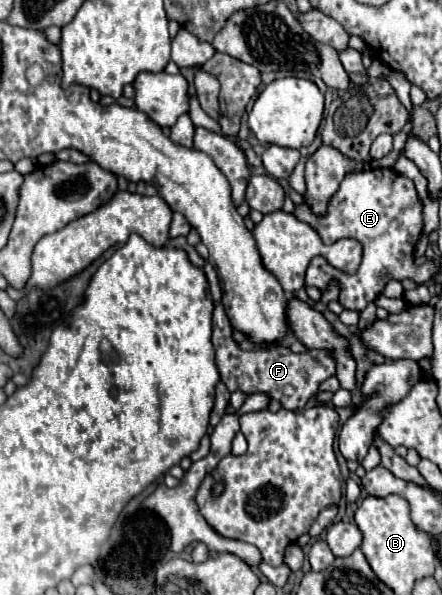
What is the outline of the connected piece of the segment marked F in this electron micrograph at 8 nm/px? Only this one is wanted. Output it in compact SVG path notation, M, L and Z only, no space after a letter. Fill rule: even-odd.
M215 303L213 311L213 347L215 347L215 365L219 369L221 381L227 385L229 391L243 389L243 393L247 395L261 391L271 395L285 409L291 411L303 409L305 403L317 393L319 383L333 377L337 371L333 351L325 349L307 349L301 355L295 355L285 345L265 351L243 351L233 339L233 327L225 315L223 303Z

